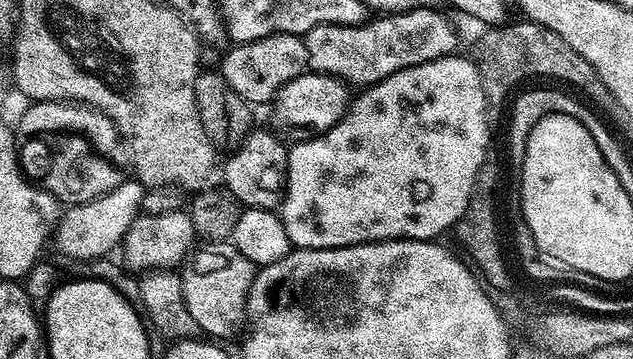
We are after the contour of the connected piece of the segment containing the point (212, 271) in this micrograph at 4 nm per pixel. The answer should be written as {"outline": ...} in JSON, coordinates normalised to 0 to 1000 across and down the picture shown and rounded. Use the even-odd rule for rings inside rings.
{"outline":[[[363,671],[321,674],[297,705],[286,733],[283,777],[299,880],[305,880],[310,911],[322,933],[354,947],[370,925],[378,894],[385,894],[390,813],[404,760],[404,741],[387,724],[387,713],[381,713],[381,702],[374,702]]]}

